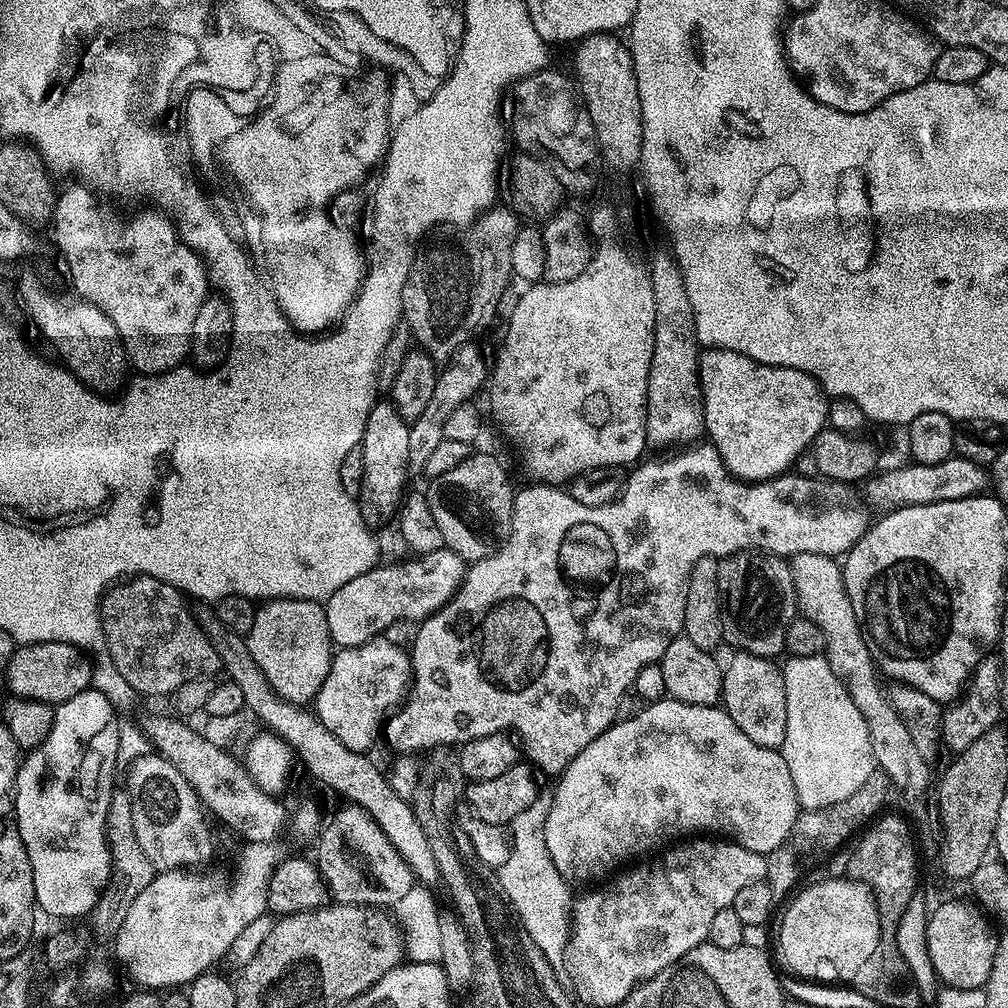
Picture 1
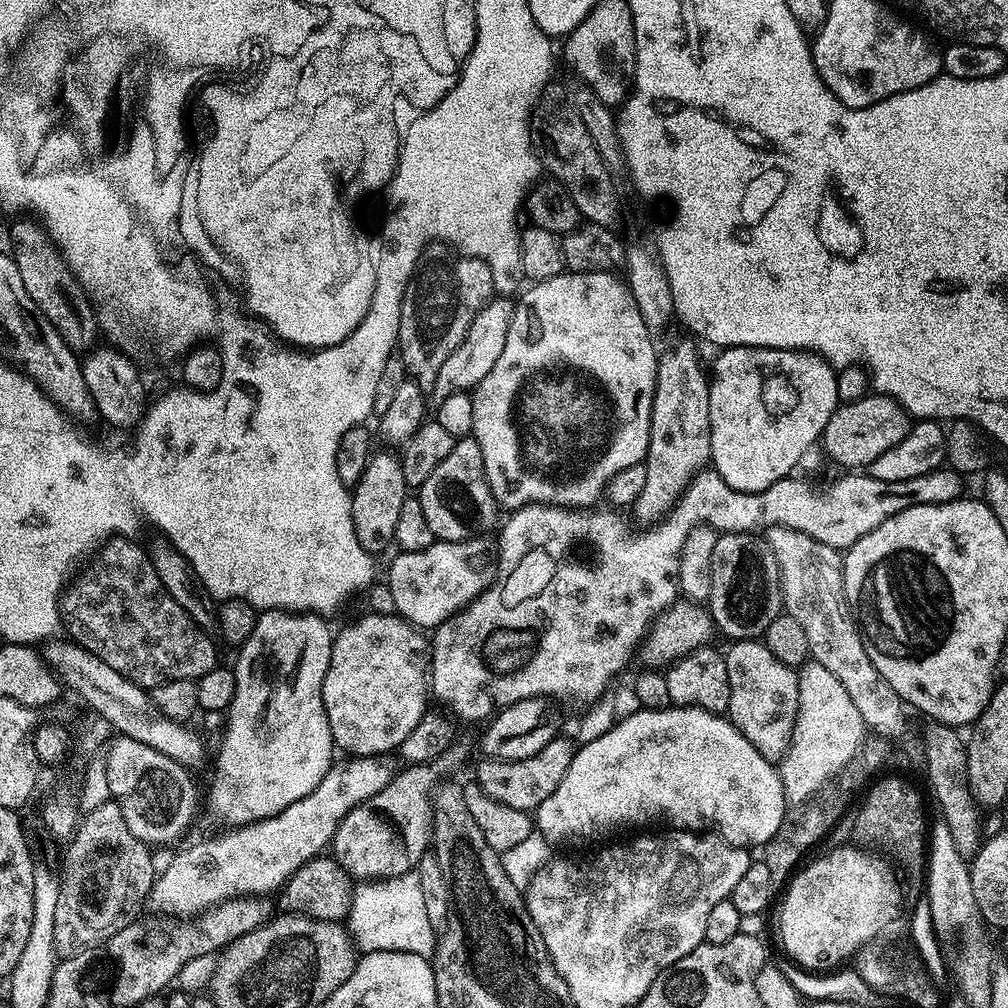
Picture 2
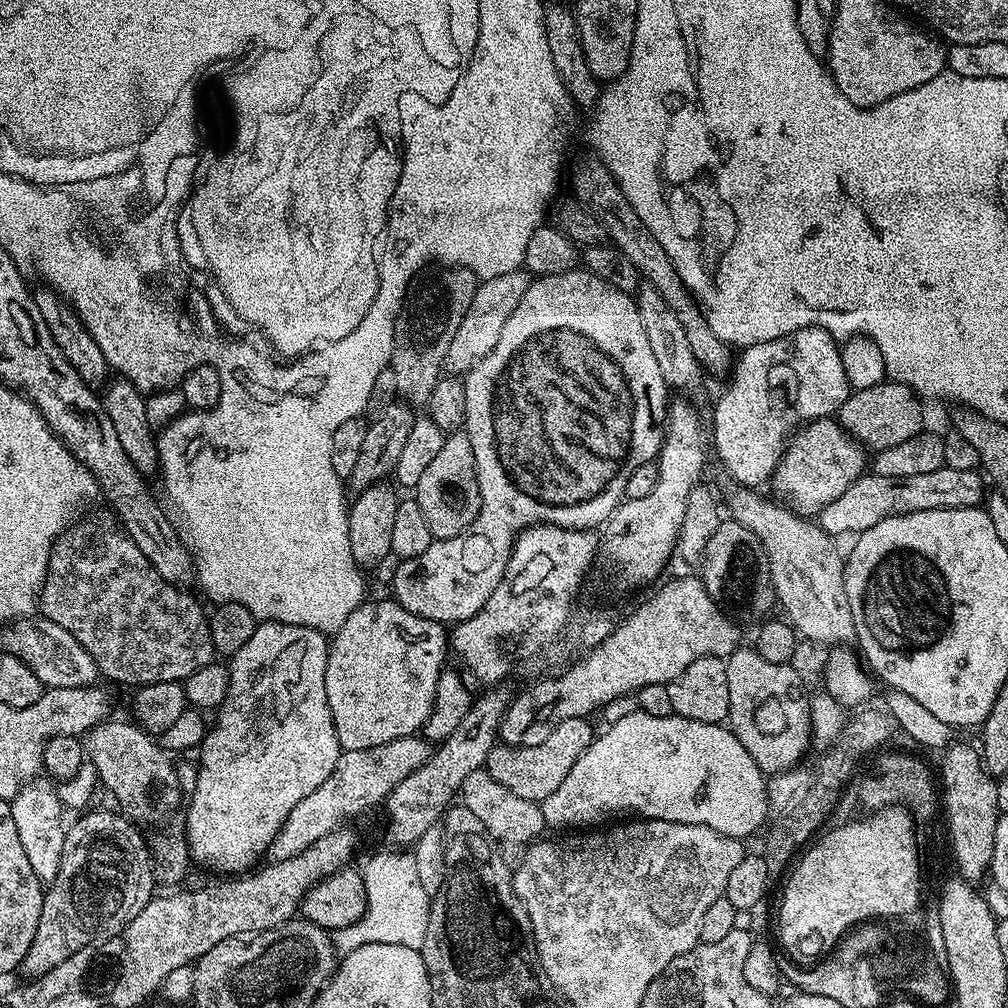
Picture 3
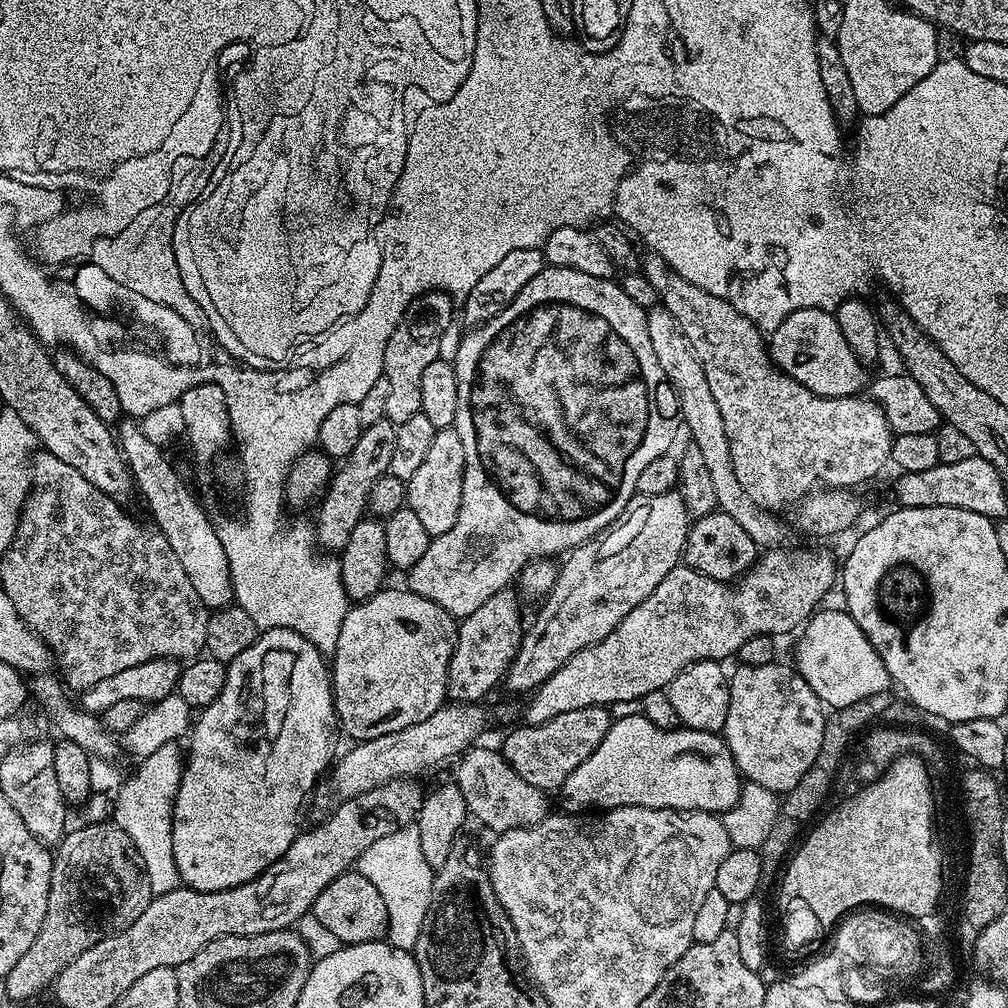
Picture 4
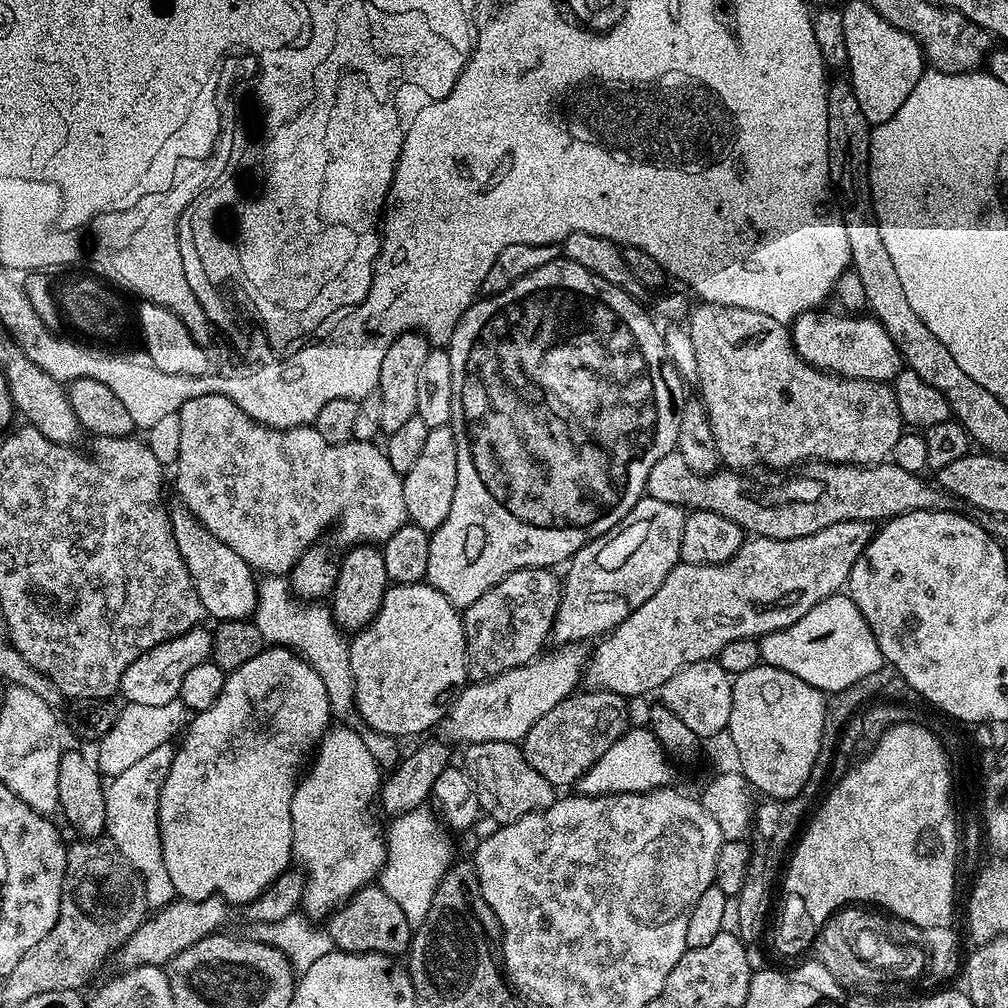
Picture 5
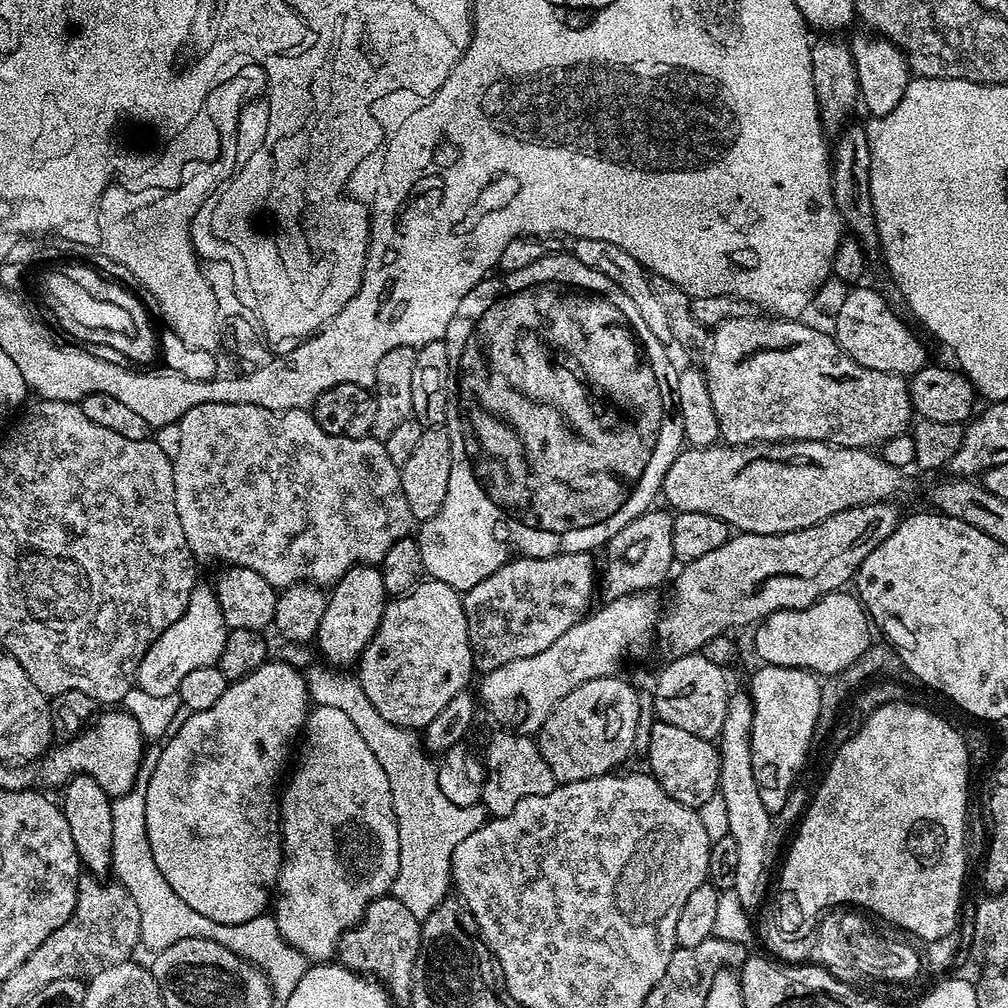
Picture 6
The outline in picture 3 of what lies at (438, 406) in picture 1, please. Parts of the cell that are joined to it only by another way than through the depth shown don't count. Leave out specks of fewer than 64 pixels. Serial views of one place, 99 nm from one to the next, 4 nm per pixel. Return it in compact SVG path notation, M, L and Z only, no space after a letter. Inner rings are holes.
M524 270L498 274L498 278L477 283L470 310L466 310L466 318L462 318L462 326L458 326L450 341L450 350L446 350L444 363L449 373L466 374L483 356L490 354L494 346L498 346L498 338L502 338L502 326L506 326L506 318L518 310L518 302L522 302L529 283L529 273Z

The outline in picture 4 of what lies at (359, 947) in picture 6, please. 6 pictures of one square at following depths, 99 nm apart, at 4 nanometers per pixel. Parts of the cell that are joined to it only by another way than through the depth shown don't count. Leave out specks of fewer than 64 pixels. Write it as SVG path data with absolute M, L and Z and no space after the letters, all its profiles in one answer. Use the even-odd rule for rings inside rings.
M358 870L343 872L334 882L318 894L311 915L319 927L330 930L341 945L365 944L371 940L384 940L388 935L388 910L386 902L382 902L382 894L378 894L378 886L370 882Z

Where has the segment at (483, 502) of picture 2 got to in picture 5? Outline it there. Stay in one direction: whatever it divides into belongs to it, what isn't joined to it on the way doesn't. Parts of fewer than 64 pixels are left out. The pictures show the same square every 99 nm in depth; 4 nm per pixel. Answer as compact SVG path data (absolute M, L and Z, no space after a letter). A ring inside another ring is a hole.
M448 424L428 430L422 451L403 477L409 521L430 534L446 520L450 502L454 502L454 482L458 482L458 446Z

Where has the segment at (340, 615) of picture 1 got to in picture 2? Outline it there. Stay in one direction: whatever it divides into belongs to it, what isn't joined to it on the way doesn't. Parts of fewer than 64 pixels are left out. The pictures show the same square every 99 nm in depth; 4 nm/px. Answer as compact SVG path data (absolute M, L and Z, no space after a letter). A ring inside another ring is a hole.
M442 540L427 550L399 554L387 565L388 592L397 608L393 609L417 629L434 630L488 587L490 572L484 569L487 564L489 567L490 560L484 557L480 542Z

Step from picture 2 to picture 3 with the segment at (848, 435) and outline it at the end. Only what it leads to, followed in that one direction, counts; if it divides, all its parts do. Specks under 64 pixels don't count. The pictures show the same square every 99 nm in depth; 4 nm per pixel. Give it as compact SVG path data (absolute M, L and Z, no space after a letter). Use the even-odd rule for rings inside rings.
M883 382L870 389L858 389L849 394L840 407L838 422L845 432L859 440L865 449L881 450L897 446L925 431L924 408L920 404L923 404L921 397L917 396L909 385L903 382Z

